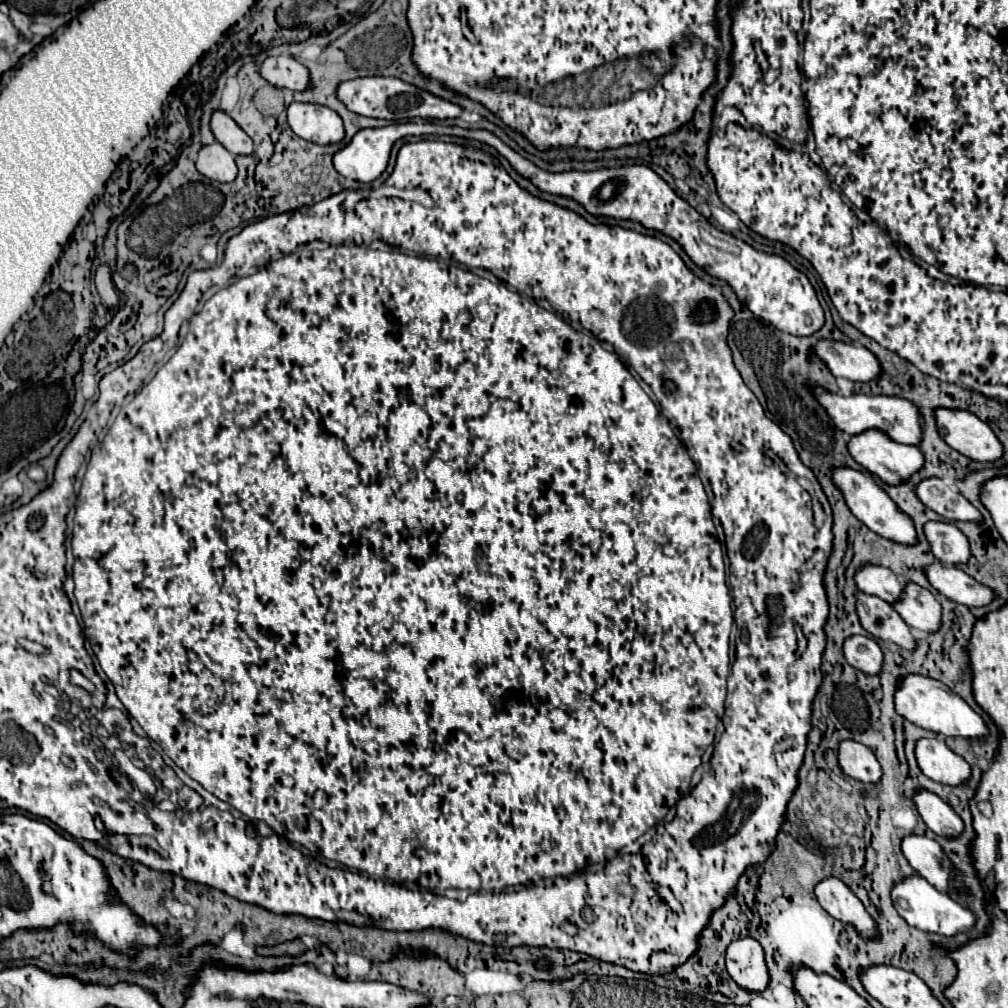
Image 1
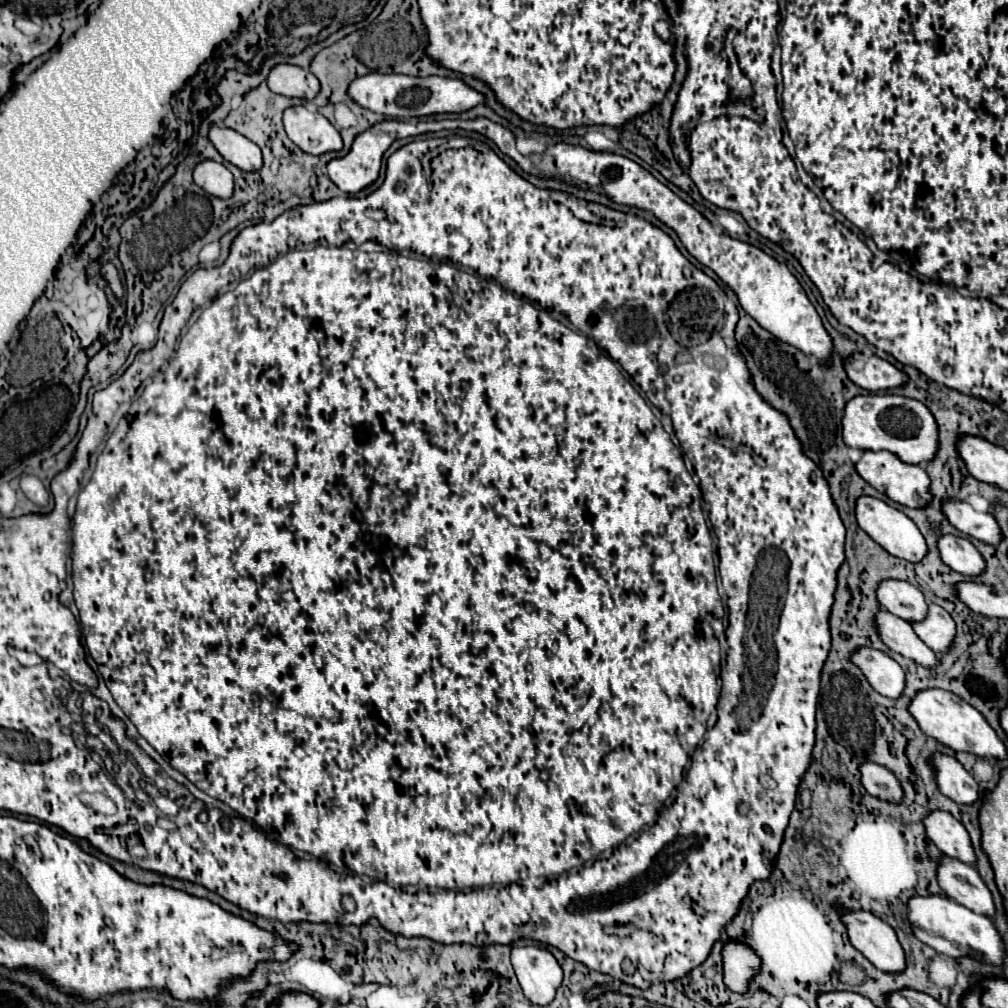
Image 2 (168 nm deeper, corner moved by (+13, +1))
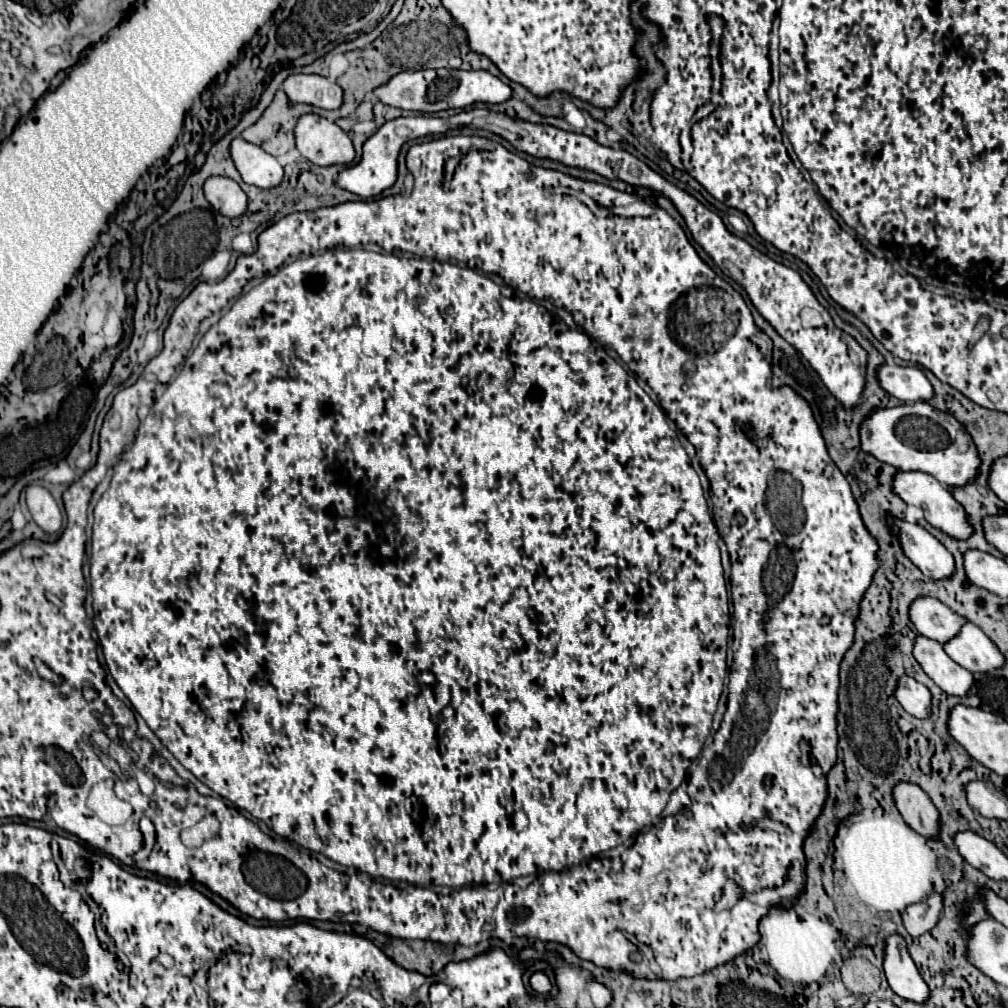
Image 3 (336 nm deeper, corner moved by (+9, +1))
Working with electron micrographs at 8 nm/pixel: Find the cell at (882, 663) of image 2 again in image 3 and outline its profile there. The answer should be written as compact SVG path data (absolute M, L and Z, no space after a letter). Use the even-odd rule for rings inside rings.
M904 676L904 680L900 680L900 688L896 688L896 698L900 700L902 708L914 718L920 718L920 720L930 718L932 694L924 684L912 680L910 676Z

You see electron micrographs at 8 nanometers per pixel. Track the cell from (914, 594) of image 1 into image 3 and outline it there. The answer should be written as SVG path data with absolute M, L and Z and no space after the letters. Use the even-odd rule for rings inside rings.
M968 624L952 644L944 644L948 656L970 672L994 672L1006 666L998 646L974 624Z

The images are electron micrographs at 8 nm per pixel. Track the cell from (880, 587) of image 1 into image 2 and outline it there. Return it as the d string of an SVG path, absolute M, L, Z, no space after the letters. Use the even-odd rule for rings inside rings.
M892 578L882 580L876 588L876 598L880 606L884 606L892 614L908 622L922 620L924 612L928 610L928 604L922 592L904 580L892 580Z

